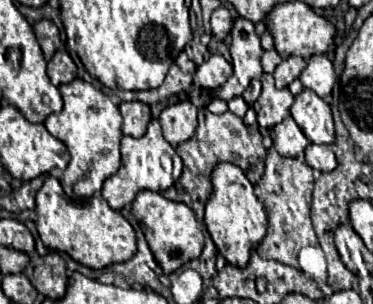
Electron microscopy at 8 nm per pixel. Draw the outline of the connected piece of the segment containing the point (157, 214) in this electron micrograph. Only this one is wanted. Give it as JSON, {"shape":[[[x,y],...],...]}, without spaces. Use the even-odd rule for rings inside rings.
{"shape":[[[142,190],[132,204],[132,214],[140,222],[146,242],[148,242],[156,262],[162,266],[164,274],[176,272],[186,262],[190,262],[202,254],[204,234],[198,226],[198,220],[194,216],[192,208],[188,208],[186,204],[166,200],[162,194],[152,192],[152,190]]]}

